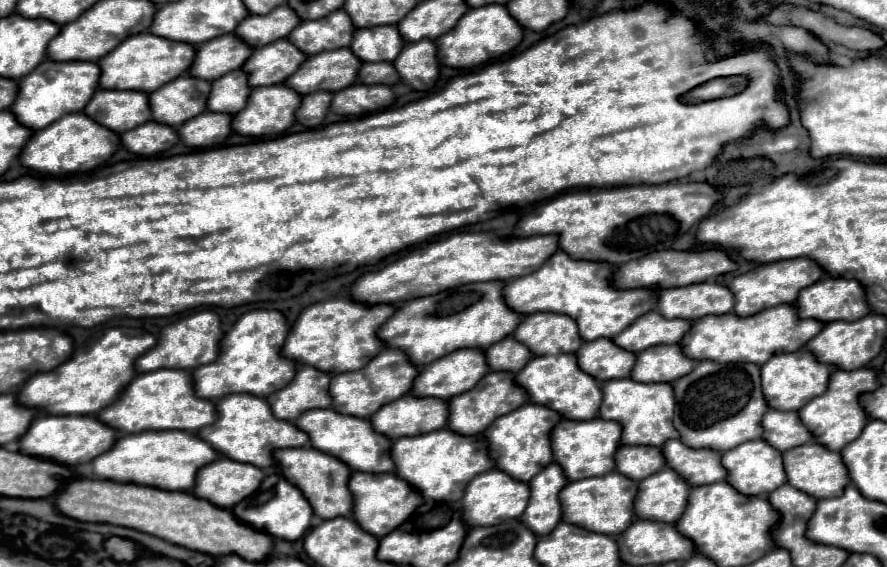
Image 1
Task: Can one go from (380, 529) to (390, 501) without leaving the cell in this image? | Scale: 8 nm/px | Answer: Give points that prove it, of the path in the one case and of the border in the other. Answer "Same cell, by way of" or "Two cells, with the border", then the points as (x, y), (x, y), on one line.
Same cell, by way of (369, 524), (365, 515)

